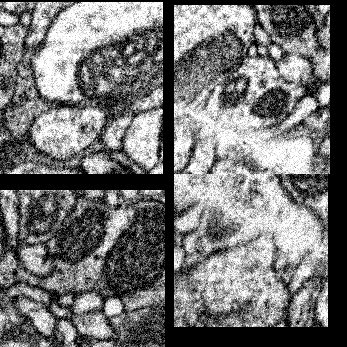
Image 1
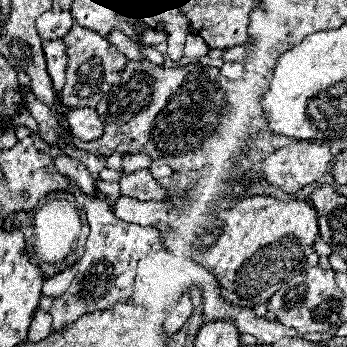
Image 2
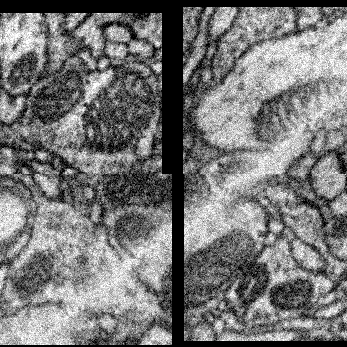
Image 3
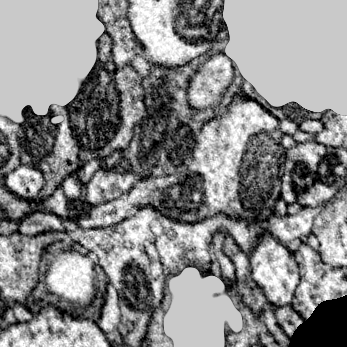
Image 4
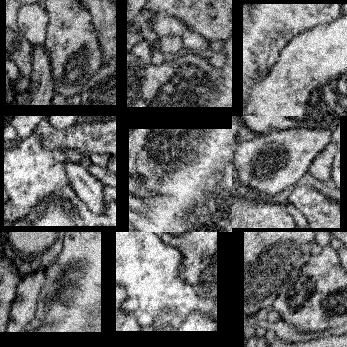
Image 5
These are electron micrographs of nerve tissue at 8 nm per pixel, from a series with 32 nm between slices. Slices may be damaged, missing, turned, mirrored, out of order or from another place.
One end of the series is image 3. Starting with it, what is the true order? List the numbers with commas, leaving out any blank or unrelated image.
3, 5, 1, 2, 4

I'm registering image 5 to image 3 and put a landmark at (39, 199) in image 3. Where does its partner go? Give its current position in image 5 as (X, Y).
(87, 219)

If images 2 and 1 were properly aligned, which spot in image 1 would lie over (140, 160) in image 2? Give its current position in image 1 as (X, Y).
(95, 296)

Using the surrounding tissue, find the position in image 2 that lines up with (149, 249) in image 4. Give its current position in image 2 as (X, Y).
(133, 260)

